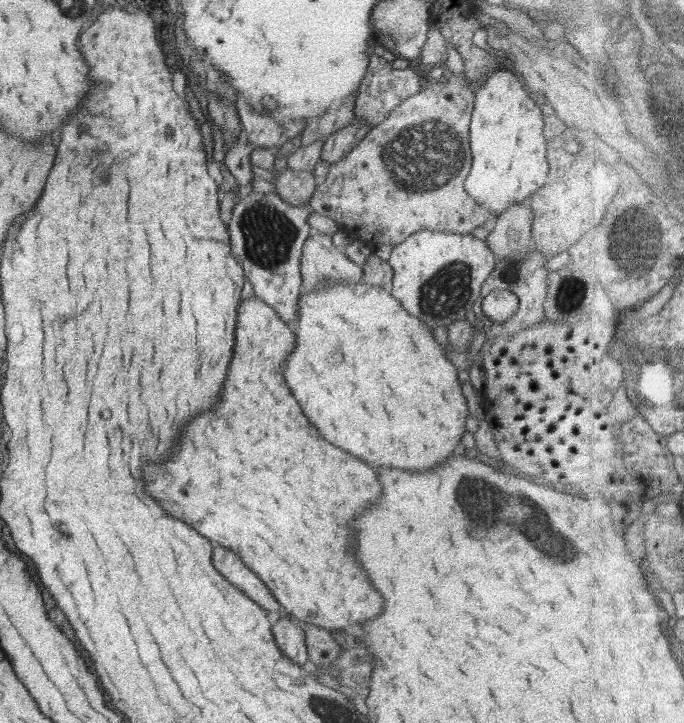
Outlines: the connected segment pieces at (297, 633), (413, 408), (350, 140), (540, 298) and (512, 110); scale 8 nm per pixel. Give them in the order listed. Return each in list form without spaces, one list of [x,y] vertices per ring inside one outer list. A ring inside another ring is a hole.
[[[280,618],[271,628],[277,647],[292,662],[303,665],[308,659],[304,629],[292,619]]]
[[[336,281],[329,285],[324,285],[311,293],[301,292],[298,301],[299,310],[297,312],[297,323],[293,326],[296,335],[295,347],[287,356],[284,362],[284,380],[288,384],[288,388],[292,390],[292,394],[296,396],[296,400],[300,402],[304,414],[308,416],[308,420],[320,430],[320,434],[344,448],[346,452],[366,460],[372,466],[392,466],[392,468],[406,468],[406,470],[428,470],[430,466],[442,462],[442,458],[448,458],[454,450],[456,444],[460,440],[460,436],[466,430],[466,416],[468,416],[468,407],[466,399],[462,395],[461,383],[458,380],[457,369],[452,362],[446,358],[444,349],[436,342],[432,335],[432,328],[426,323],[421,322],[417,317],[410,315],[403,307],[400,300],[396,300],[394,295],[387,289],[371,285],[366,282],[346,283]]]
[[[354,116],[348,126],[324,138],[320,159],[326,160],[330,165],[338,162],[370,129],[366,123],[361,123],[359,118]]]
[[[532,246],[532,250],[529,253],[517,253],[514,256],[514,261],[509,262],[506,271],[502,273],[502,280],[511,284],[512,291],[518,295],[519,308],[513,317],[505,322],[492,321],[484,312],[480,311],[484,299],[480,301],[481,299],[478,298],[473,304],[472,310],[476,313],[477,319],[482,323],[483,330],[486,331],[486,342],[484,345],[494,336],[511,337],[515,333],[522,332],[522,330],[526,330],[536,324],[545,323],[544,301],[546,301],[546,294],[548,294],[547,276],[549,273],[545,266],[545,255],[541,250]]]
[[[498,68],[490,72],[488,78],[483,79],[480,91],[475,93],[475,101],[469,124],[469,144],[473,161],[470,176],[466,180],[468,194],[486,208],[492,208],[494,214],[502,214],[508,206],[514,202],[522,202],[528,196],[532,196],[544,182],[548,174],[548,162],[546,162],[546,142],[542,136],[542,109],[528,95],[529,91],[525,83],[518,80],[513,71],[506,68]]]

